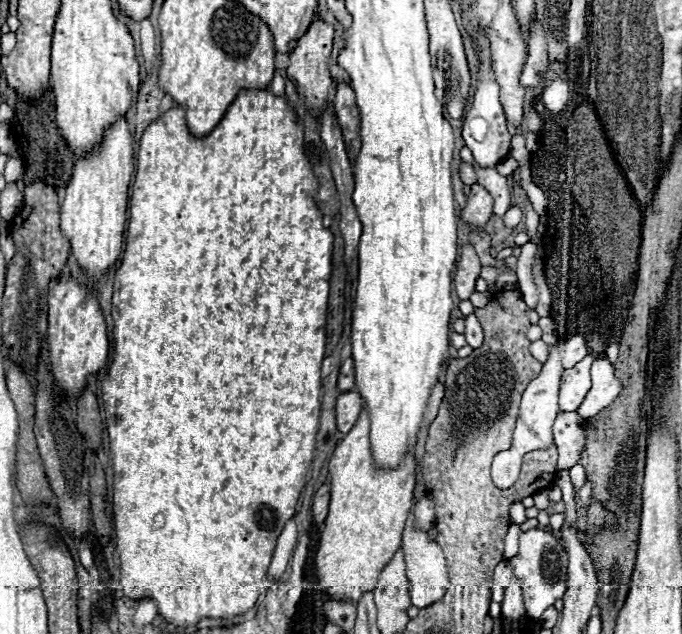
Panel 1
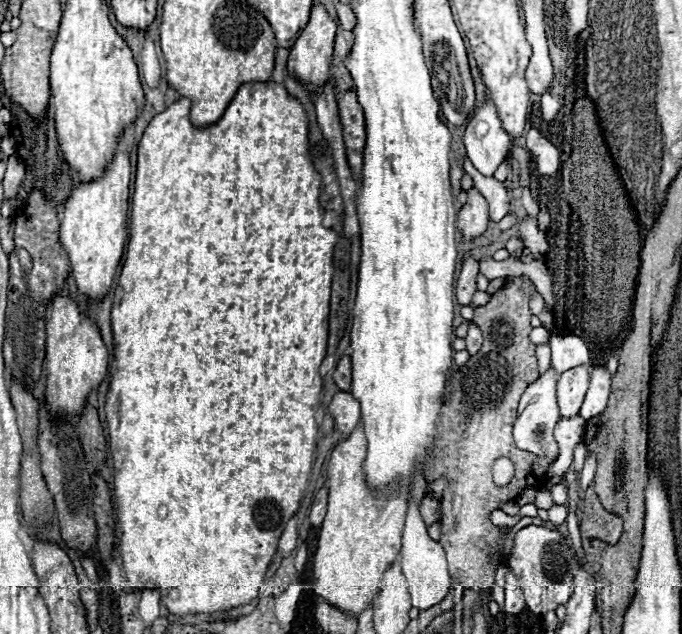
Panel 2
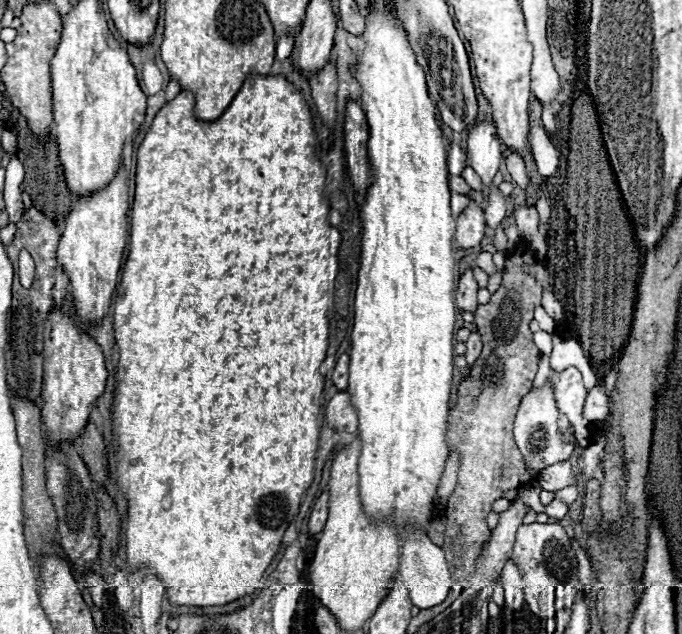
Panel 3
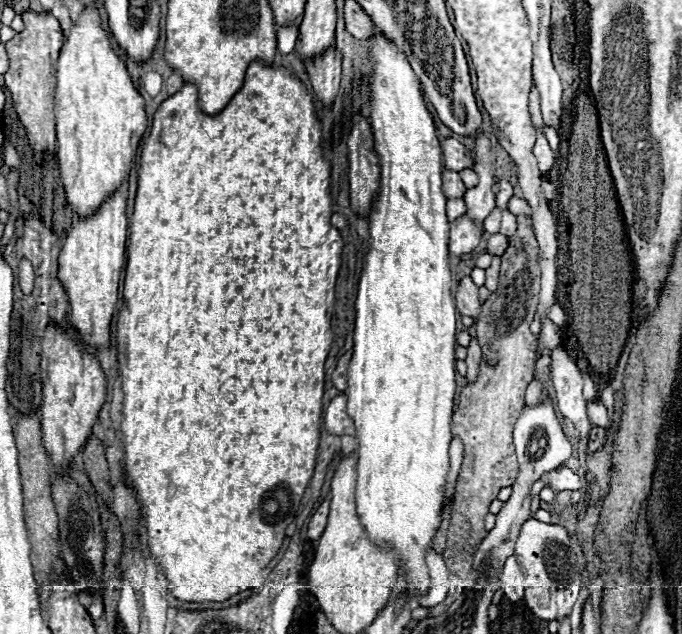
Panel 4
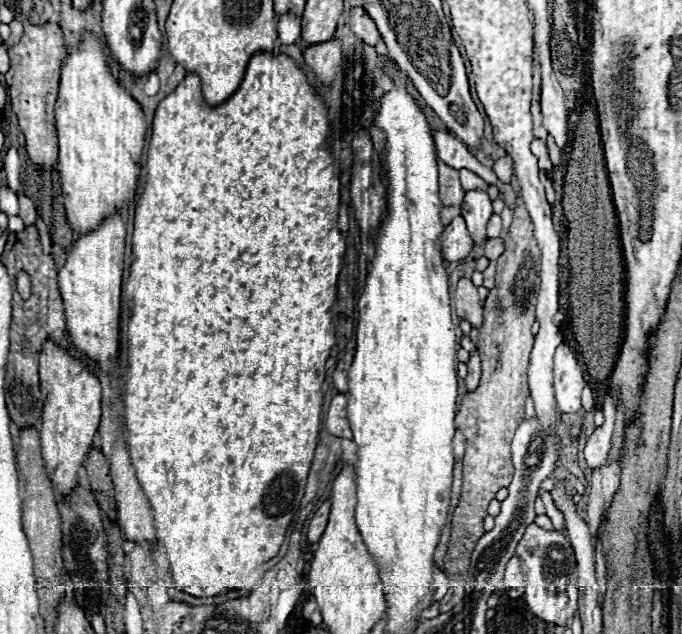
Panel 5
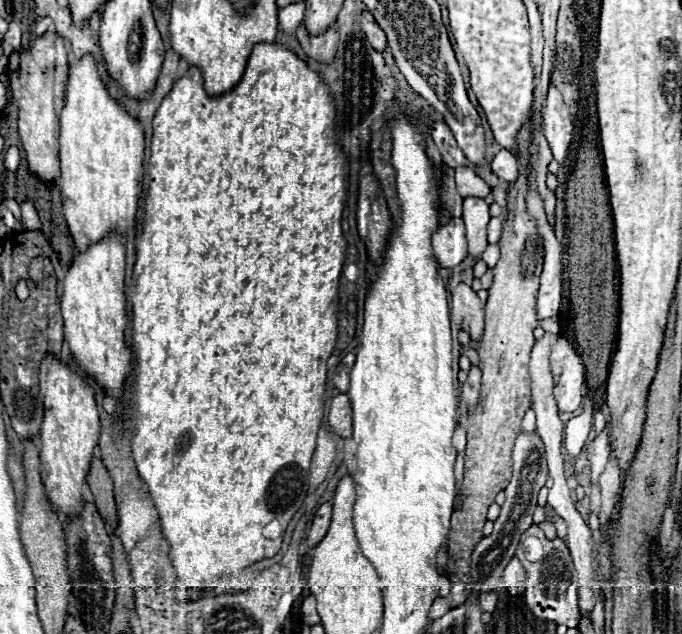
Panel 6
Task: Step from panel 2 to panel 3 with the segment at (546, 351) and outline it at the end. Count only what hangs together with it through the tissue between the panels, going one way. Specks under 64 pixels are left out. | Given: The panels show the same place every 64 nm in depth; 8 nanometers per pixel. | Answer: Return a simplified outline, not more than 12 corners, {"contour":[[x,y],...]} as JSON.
{"contour":[[540,356],[532,386],[542,386],[552,374],[550,356]]}

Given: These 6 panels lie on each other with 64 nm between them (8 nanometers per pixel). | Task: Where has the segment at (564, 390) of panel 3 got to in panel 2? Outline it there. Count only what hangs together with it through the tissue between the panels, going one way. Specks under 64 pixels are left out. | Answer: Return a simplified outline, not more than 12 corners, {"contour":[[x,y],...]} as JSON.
{"contour":[[576,366],[558,378],[562,416],[576,416],[590,378],[586,366]]}

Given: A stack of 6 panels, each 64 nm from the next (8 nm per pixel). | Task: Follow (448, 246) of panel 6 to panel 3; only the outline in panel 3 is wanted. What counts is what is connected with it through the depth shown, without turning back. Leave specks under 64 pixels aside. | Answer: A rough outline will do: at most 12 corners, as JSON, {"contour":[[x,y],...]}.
{"contour":[[470,204],[456,218],[456,248],[480,244],[486,230],[484,210]]}

